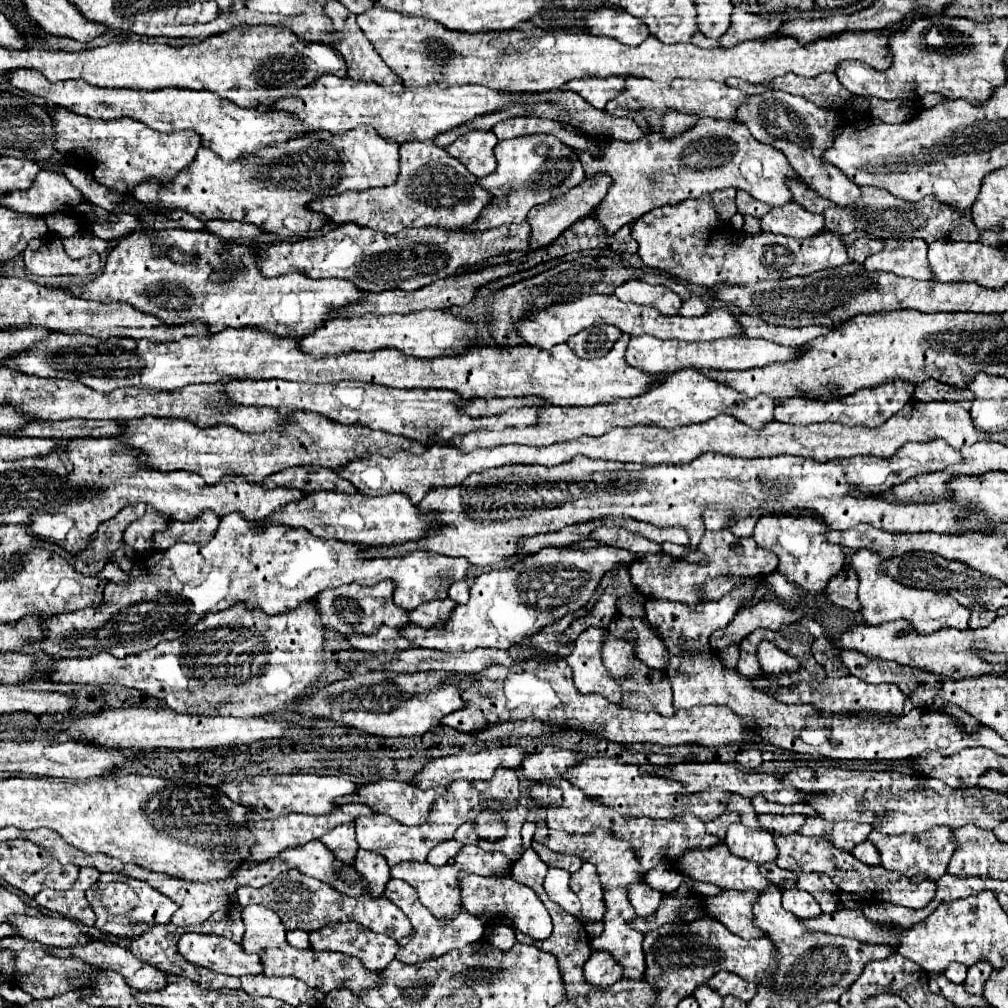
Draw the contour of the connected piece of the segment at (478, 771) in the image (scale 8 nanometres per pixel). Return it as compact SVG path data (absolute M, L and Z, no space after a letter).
M493 747L493 749L483 749L479 753L459 753L459 755L449 755L449 757L441 757L441 759L433 759L425 765L425 769L415 777L413 783L419 783L419 787L449 787L453 781L457 779L491 779L491 775L497 771L497 767L507 767L513 771L521 769L523 759L529 753L523 751L521 747Z

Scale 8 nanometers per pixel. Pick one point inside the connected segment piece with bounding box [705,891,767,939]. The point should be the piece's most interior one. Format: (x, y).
(735, 908)

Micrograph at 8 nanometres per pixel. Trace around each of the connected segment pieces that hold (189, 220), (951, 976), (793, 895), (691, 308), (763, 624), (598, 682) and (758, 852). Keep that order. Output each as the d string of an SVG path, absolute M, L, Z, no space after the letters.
M171 211L169 219L175 219L179 223L179 227L183 227L183 229L205 229L203 221L197 221L193 215L183 213L183 211Z
M953 962L949 967L947 967L947 971L943 973L949 981L955 981L955 983L963 983L966 979L968 967L963 965L962 963Z
M799 889L783 891L783 907L799 919L811 919L823 913L819 903L813 899L813 895L807 891L799 891Z
M693 295L687 301L683 301L683 307L679 309L679 313L685 317L705 315L707 311L709 311L709 297L707 295Z
M759 601L755 605L743 607L735 619L719 631L713 631L710 636L710 647L714 652L721 653L729 645L739 645L749 633L755 629L771 629L779 631L795 623L801 615L793 609L785 609L775 601Z
M587 627L575 641L575 649L565 657L567 665L573 671L575 687L585 693L599 693L607 697L611 703L621 703L621 683L623 679L611 677L611 673L603 665L603 643L607 637L607 629Z
M731 823L725 835L725 845L733 855L755 863L773 861L777 855L777 847L769 831L747 829L743 823Z

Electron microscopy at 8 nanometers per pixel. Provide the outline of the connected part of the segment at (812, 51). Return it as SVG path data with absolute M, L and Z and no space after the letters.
M373 7L361 15L357 15L357 23L361 25L364 35L375 45L381 59L397 71L407 87L449 87L449 85L463 85L463 83L477 83L485 85L495 91L553 91L563 87L567 81L575 77L611 77L611 75L635 75L647 77L651 81L669 81L675 77L685 79L711 79L711 81L725 81L727 77L741 77L749 83L765 83L785 73L797 73L803 77L813 77L823 71L835 71L837 63L841 61L863 61L873 65L875 69L885 69L891 65L891 55L887 49L887 39L893 29L883 31L857 31L857 33L843 33L839 37L821 39L815 43L801 45L791 37L773 37L769 41L745 41L731 49L701 49L693 43L679 43L679 45L665 45L655 37L649 37L637 47L623 45L611 37L597 37L591 33L553 33L539 27L515 27L509 31L485 31L485 33L467 33L467 31L451 31L435 21L421 19L421 17L407 17L397 11L385 7Z

